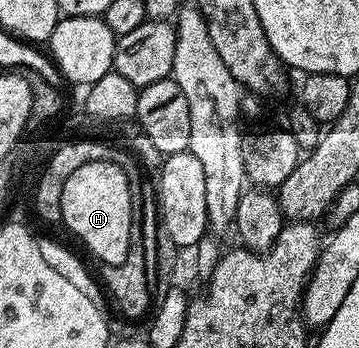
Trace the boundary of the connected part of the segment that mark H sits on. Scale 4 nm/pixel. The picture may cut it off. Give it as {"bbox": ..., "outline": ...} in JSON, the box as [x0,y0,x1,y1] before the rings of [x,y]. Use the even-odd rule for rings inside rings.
{"bbox":[61,162,133,268],"outline":[[[86,162],[65,180],[65,188],[61,192],[62,225],[68,226],[81,241],[87,245],[87,250],[95,258],[100,258],[107,268],[121,264],[129,252],[129,236],[131,235],[131,219],[133,207],[131,204],[131,183],[127,174],[117,164],[112,162]]]}

